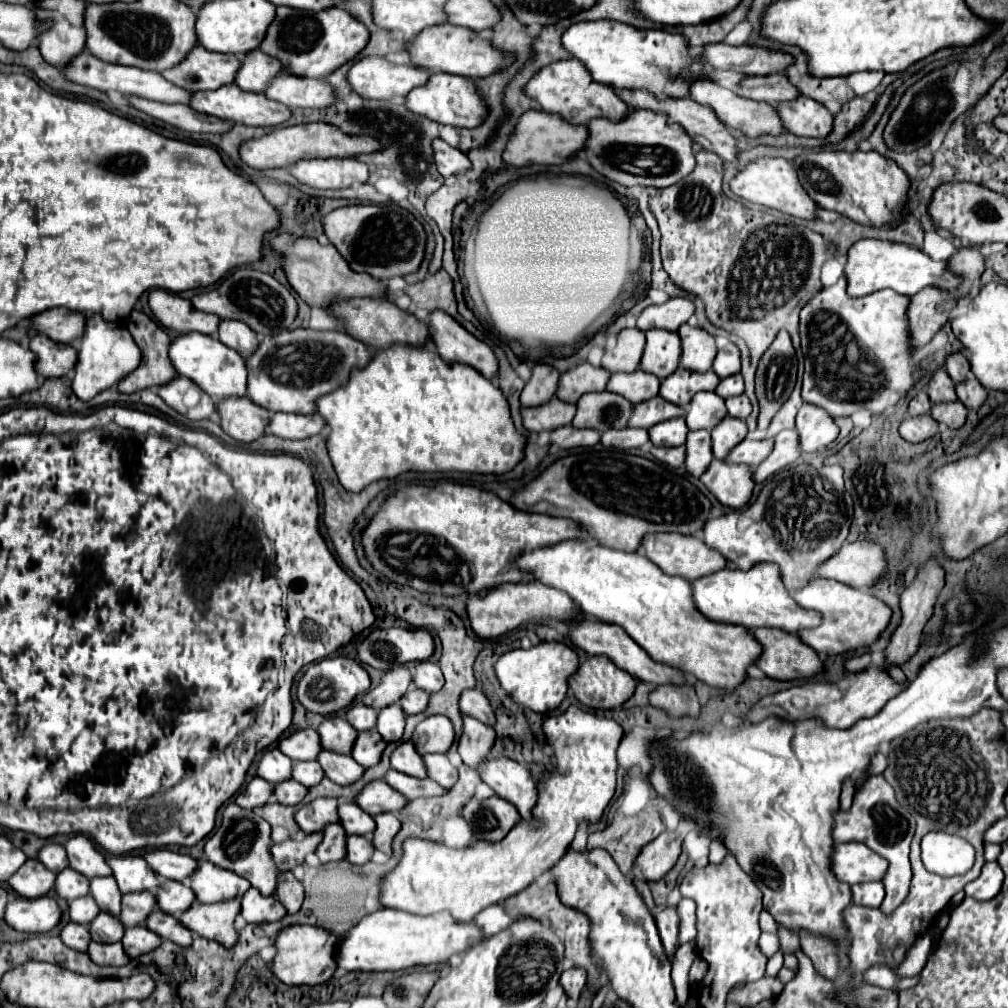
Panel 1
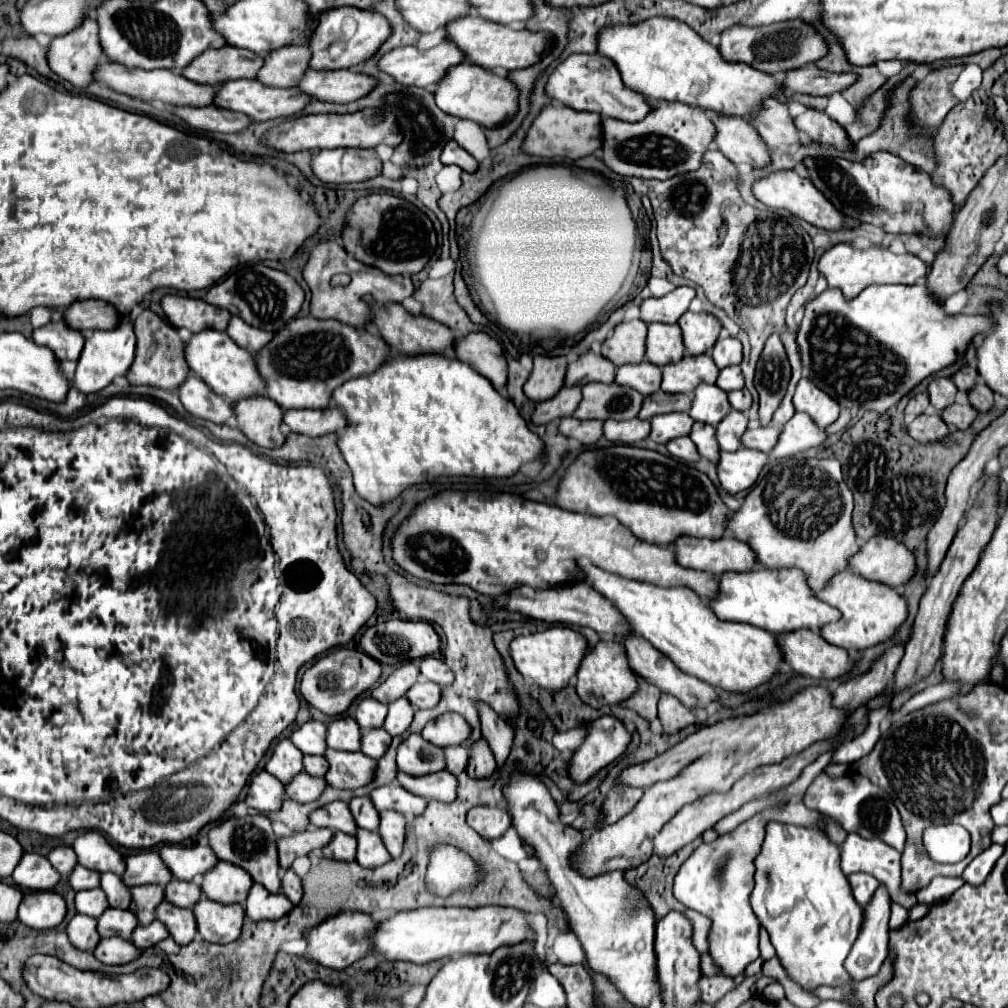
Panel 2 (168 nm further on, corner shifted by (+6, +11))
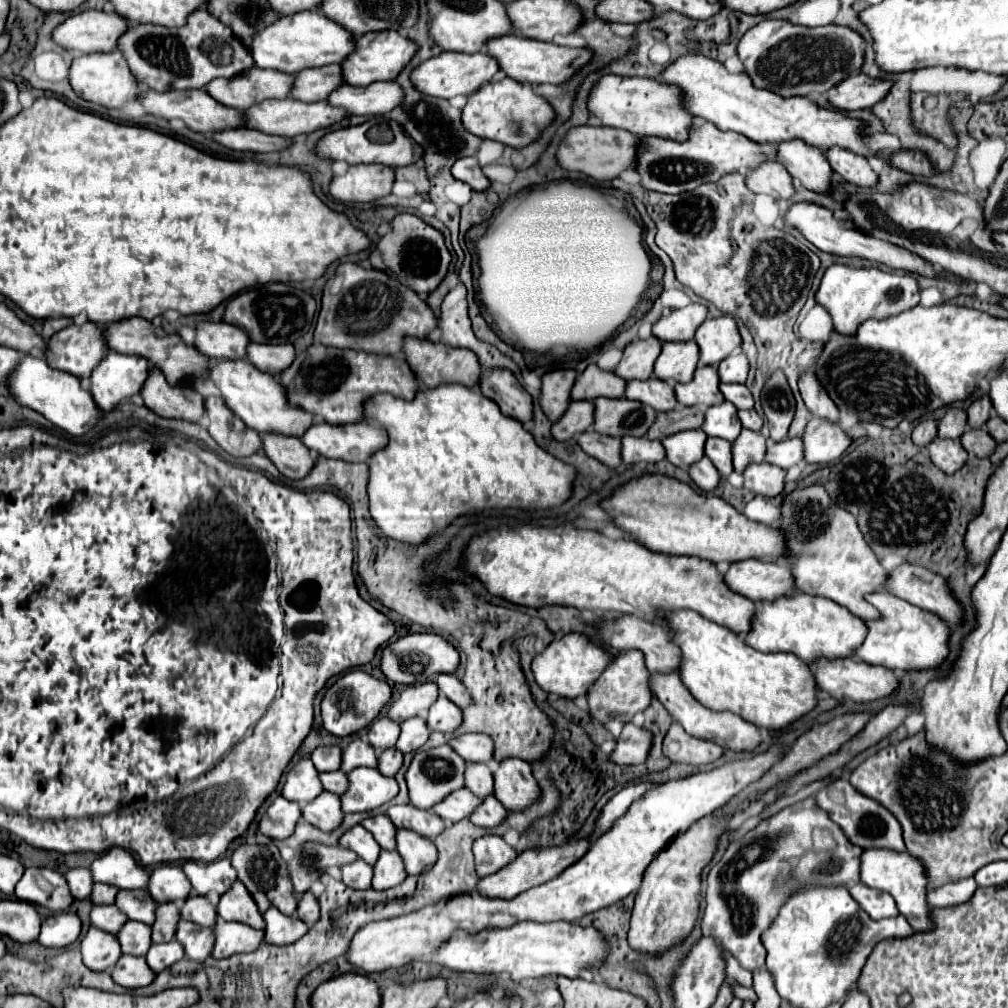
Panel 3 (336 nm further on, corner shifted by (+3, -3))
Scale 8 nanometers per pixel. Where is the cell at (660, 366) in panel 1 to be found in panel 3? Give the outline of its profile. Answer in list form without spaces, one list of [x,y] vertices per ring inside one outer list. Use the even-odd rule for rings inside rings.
[[[666,341],[662,343],[662,351],[654,365],[654,377],[662,381],[674,379],[686,383],[692,379],[696,365],[698,365],[698,345],[694,341],[684,343]]]

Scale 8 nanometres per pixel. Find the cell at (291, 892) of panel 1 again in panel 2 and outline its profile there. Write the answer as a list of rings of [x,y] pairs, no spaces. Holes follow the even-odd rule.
[[[287,869],[285,875],[283,875],[283,893],[287,895],[289,901],[293,901],[295,905],[301,901],[303,897],[303,885],[301,885],[301,879],[295,875],[293,869]]]

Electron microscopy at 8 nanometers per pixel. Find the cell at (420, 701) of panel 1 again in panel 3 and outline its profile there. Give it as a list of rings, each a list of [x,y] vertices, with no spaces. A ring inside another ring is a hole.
[[[440,695],[428,709],[428,717],[426,723],[432,731],[442,731],[442,733],[450,733],[456,731],[458,725],[462,723],[462,711],[450,703],[450,699],[446,699],[444,695]]]

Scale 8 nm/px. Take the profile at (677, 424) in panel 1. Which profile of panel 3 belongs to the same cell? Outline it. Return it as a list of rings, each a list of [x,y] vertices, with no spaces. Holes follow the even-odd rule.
[[[702,429],[680,431],[662,439],[662,445],[666,449],[666,459],[682,469],[690,467],[692,463],[704,457],[704,443],[706,443],[706,433]]]

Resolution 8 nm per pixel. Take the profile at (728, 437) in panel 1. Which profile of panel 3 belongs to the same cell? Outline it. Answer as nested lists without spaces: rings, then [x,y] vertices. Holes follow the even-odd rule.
[[[742,429],[738,439],[732,443],[732,457],[734,457],[734,471],[742,473],[746,465],[764,461],[766,453],[766,439],[750,429]]]

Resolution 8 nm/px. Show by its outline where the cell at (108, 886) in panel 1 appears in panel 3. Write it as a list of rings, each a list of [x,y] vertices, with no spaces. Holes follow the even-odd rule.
[[[132,889],[132,891],[118,891],[114,903],[128,919],[142,921],[146,925],[154,923],[154,907],[156,903],[148,895],[146,889]]]

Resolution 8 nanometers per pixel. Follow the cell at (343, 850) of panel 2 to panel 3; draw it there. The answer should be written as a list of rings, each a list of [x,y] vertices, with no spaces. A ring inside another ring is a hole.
[[[356,859],[354,863],[346,863],[340,867],[344,885],[352,889],[368,889],[372,881],[372,867],[368,863],[362,863],[362,859]]]

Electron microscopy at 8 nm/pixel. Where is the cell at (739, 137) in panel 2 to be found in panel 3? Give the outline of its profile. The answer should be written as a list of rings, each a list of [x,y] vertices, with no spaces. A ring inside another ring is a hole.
[[[766,161],[758,167],[746,171],[744,175],[748,189],[754,193],[764,193],[774,199],[790,199],[794,195],[792,177],[778,161]]]

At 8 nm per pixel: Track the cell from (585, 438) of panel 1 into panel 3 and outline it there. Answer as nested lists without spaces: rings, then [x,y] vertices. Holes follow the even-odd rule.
[[[584,431],[584,433],[576,435],[576,443],[580,445],[580,449],[584,453],[588,453],[590,457],[598,459],[600,463],[604,463],[608,467],[616,469],[622,463],[622,459],[620,459],[620,439],[618,437],[600,435],[596,431]]]

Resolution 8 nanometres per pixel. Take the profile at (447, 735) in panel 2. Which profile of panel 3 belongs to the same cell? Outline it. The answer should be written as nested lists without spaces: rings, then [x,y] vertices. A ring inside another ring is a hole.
[[[466,733],[466,735],[458,735],[454,739],[448,741],[450,747],[454,747],[454,751],[458,751],[458,755],[462,755],[462,759],[466,759],[468,763],[486,763],[492,759],[492,739],[486,735],[478,735],[478,733]]]

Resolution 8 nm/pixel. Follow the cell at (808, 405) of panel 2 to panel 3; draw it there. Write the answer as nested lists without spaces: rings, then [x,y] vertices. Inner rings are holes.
[[[806,371],[802,373],[800,381],[798,381],[798,387],[800,387],[800,395],[806,403],[806,409],[814,415],[814,417],[820,417],[820,419],[826,419],[830,423],[836,423],[840,419],[840,413],[838,413],[838,407],[834,405],[834,401],[826,395],[826,391],[822,389],[822,385],[818,383],[816,375],[812,371]]]

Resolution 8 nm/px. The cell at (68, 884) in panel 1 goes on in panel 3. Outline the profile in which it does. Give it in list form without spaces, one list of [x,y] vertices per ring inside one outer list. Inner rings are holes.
[[[94,883],[92,893],[90,893],[90,901],[94,905],[110,905],[110,903],[114,903],[116,893],[118,893],[118,887],[110,887],[106,883]]]

